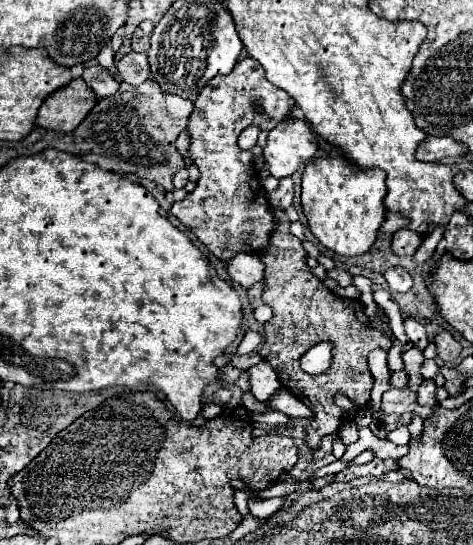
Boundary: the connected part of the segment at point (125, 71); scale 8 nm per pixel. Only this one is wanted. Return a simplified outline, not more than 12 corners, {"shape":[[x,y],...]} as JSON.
{"shape":[[129,52],[115,64],[133,86],[149,78],[143,52]]}

